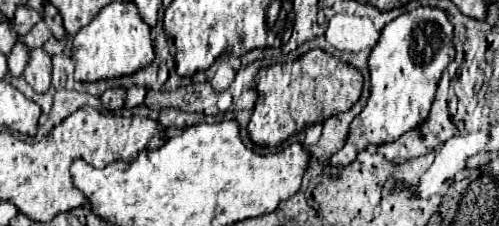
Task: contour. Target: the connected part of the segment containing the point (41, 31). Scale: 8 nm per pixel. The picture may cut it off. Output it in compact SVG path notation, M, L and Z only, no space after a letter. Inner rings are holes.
M40 19L40 21L32 27L32 31L30 31L28 35L24 35L24 37L18 37L18 41L26 43L30 49L36 49L36 47L42 47L50 37L52 37L52 31L46 27L44 19Z

